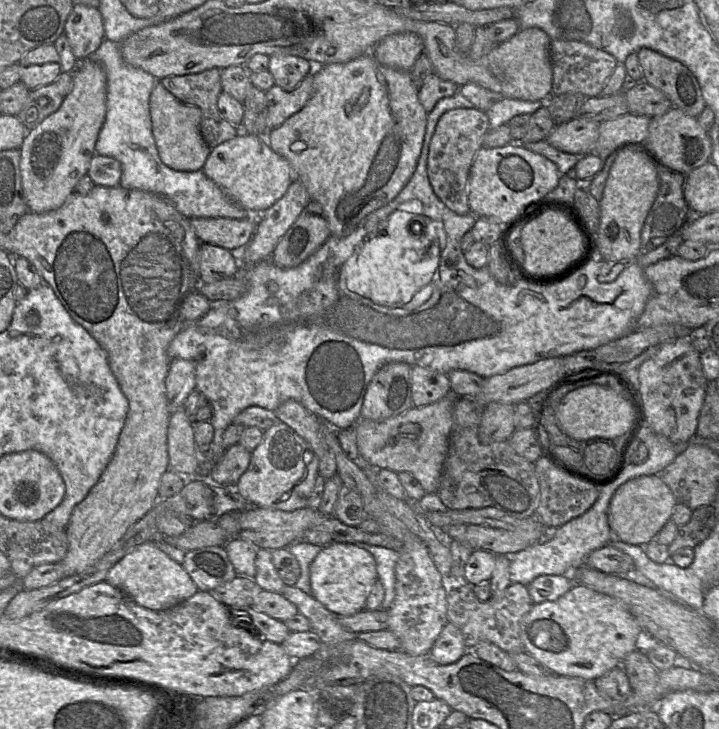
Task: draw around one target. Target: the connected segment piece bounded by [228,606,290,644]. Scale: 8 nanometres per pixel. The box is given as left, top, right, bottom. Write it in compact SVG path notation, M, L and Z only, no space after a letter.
M251 606L228 607L228 611L230 619L232 614L235 614L239 620L242 619L241 617L248 618L247 622L250 622L253 627L258 629L257 635L265 640L281 644L290 633L284 622L259 612Z

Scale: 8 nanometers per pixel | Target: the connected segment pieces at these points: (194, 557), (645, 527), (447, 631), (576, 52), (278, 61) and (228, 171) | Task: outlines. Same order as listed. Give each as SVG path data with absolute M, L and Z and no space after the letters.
M210 546L185 552L182 567L196 584L198 591L209 592L237 576L222 546Z
M660 475L640 476L621 485L613 495L608 511L609 525L616 539L632 545L646 546L671 520L678 503Z
M448 621L428 657L436 664L448 665L457 662L467 651L461 631Z
M551 39L552 94L579 93L585 97L601 96L602 90L614 72L618 61L613 55L587 43L574 40Z
M272 55L268 71L273 75L275 85L285 91L294 90L308 75L313 74L314 64L293 55Z
M240 131L234 138L211 148L202 171L235 203L252 215L260 215L278 201L294 180L289 162L269 146L264 135Z

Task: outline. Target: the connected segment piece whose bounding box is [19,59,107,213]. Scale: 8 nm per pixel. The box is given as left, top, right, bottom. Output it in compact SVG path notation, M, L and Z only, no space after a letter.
M90 59L80 60L73 72L73 87L60 108L27 132L19 148L22 189L29 212L45 213L61 207L75 192L79 180L88 173L95 143L106 117L107 75L103 67Z

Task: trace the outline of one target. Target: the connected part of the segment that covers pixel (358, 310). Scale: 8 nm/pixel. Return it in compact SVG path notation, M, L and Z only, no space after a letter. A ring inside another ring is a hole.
M467 83L461 86L459 91L454 96L439 100L428 113L424 140L415 171L408 183L391 202L369 213L351 234L345 237L329 236L321 247L296 267L280 268L273 264L271 259L266 259L251 267L242 268L242 275L247 283L246 292L234 300L212 303L211 308L203 317L195 321L186 321L170 342L167 348L170 360L181 358L192 362L195 367L195 390L198 390L206 397L213 410L209 420L214 428L213 440L207 452L201 455L200 472L195 477L208 478L209 471L224 454L222 447L224 431L241 411L250 406L259 406L274 411L284 401L292 399L305 406L320 417L323 422L329 423L336 430L353 428L361 418L361 408L370 381L375 373L388 363L404 362L410 366L418 365L444 374L448 374L452 370L465 370L483 378L489 378L494 375L504 374L512 368L533 364L543 359L565 357L583 350L594 349L624 337L634 329L638 329L636 321L643 313L652 294L652 286L644 274L644 269L637 260L607 261L595 254L581 270L568 279L544 287L530 284L520 279L511 286L501 285L494 280L486 267L475 269L466 262L464 252L460 247L460 241L465 233L471 231L477 217L471 212L466 215L458 215L447 208L434 194L427 176L429 146L438 120L450 110L477 108L486 113L489 130L491 130L507 124L515 116L533 114L545 104L545 101L503 98L500 94L475 83ZM415 222L420 223L418 226L423 235L417 235L418 228L413 231L413 223Z

